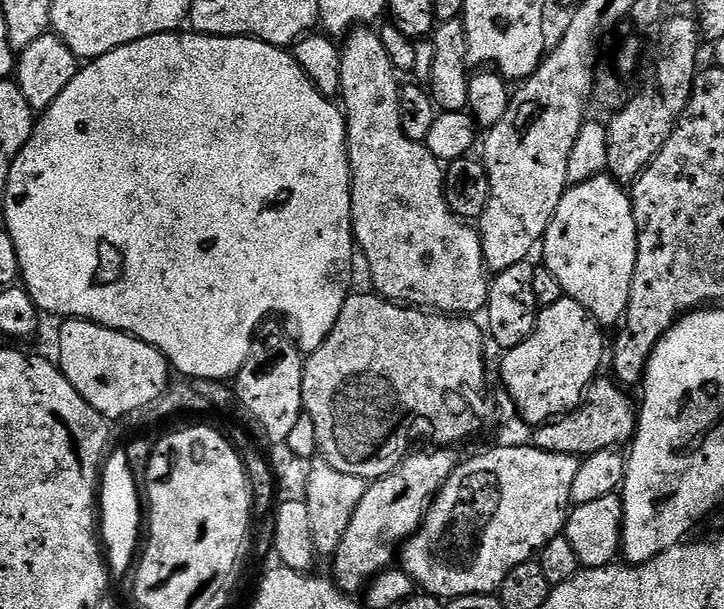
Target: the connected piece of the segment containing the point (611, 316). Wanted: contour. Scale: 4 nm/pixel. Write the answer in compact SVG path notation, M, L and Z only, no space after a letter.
M595 176L581 184L571 185L550 222L542 241L543 267L558 278L565 296L586 306L588 313L600 323L601 329L615 329L623 321L630 302L630 282L636 261L636 223L632 213L632 197L611 176Z

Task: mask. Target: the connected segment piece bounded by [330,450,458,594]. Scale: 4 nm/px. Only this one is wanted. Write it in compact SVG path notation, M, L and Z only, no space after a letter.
M419 451L405 456L394 471L367 485L365 496L358 502L335 555L330 560L331 575L341 592L363 593L374 577L393 563L398 546L420 529L428 505L436 499L436 493L456 469L458 457L452 453L455 451Z

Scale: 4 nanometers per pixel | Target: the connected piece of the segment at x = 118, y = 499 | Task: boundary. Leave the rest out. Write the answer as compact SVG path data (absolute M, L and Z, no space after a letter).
M118 448L116 452L109 453L101 469L98 482L98 532L106 555L106 562L113 577L124 575L131 569L136 553L134 550L139 547L138 534L142 532L142 500L138 498L138 482L133 478L129 468L129 460L123 449Z

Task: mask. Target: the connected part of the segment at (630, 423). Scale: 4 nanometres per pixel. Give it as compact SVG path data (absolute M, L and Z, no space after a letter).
M597 378L591 380L584 391L584 398L577 408L572 409L564 416L541 424L530 440L531 447L541 448L554 454L579 456L581 458L594 454L598 450L616 448L620 444L627 445L636 435L637 405L627 396L627 391L615 379Z

